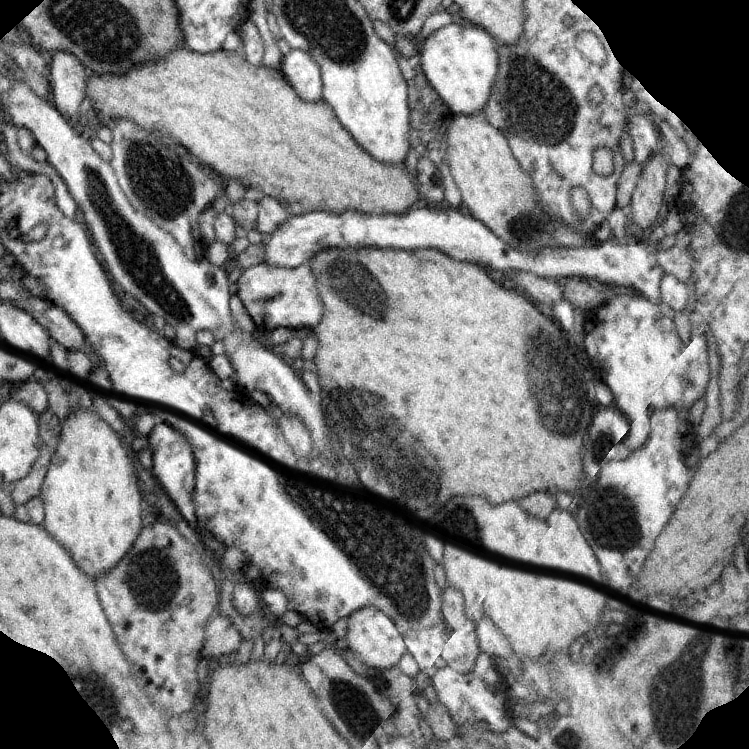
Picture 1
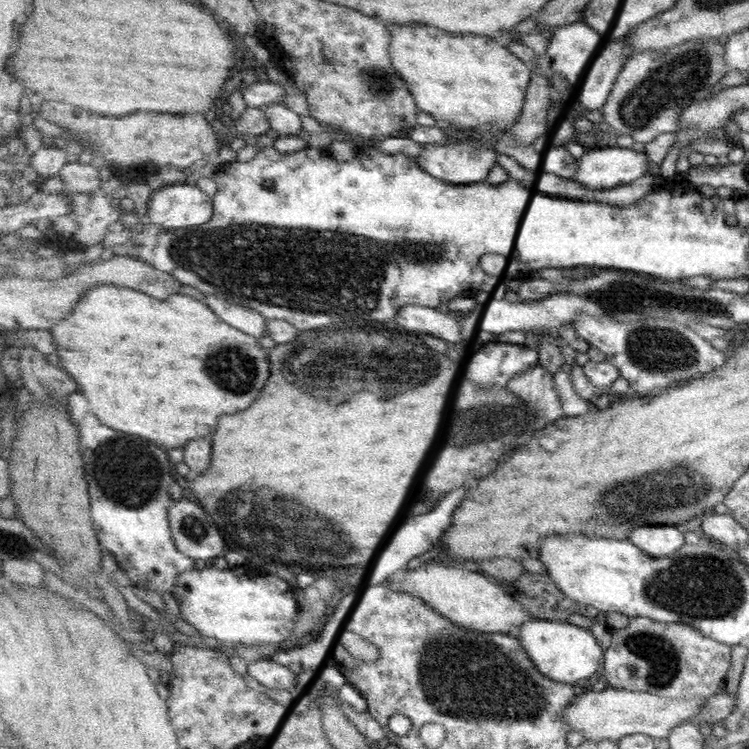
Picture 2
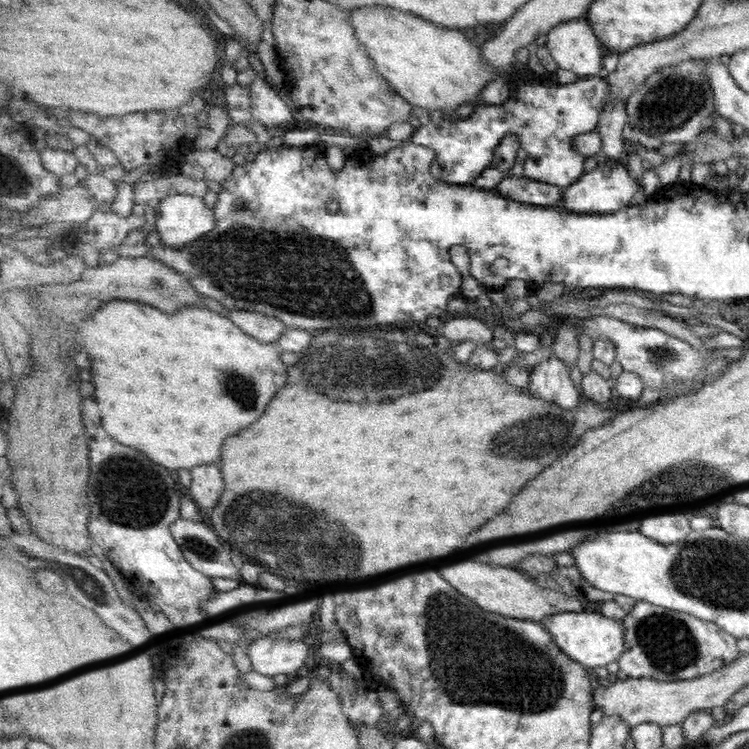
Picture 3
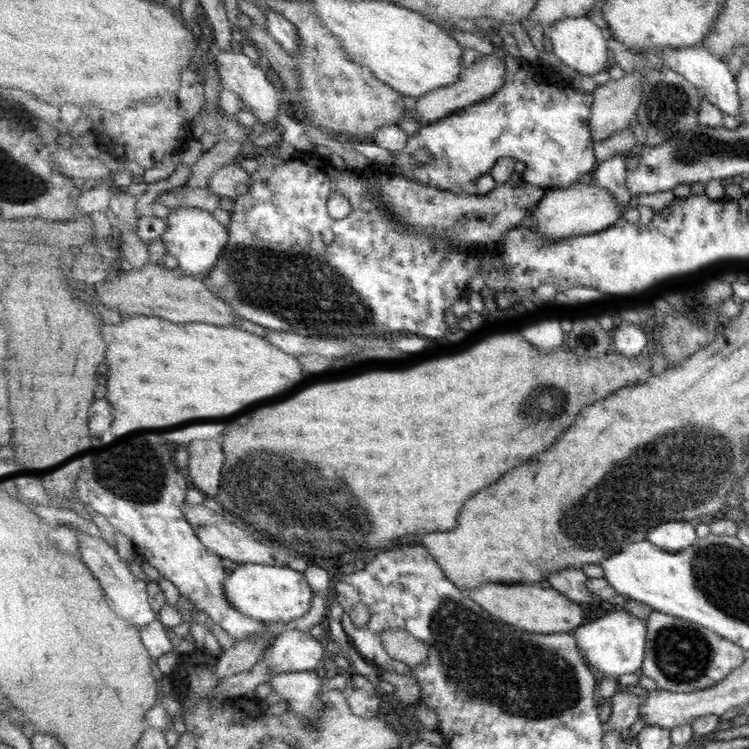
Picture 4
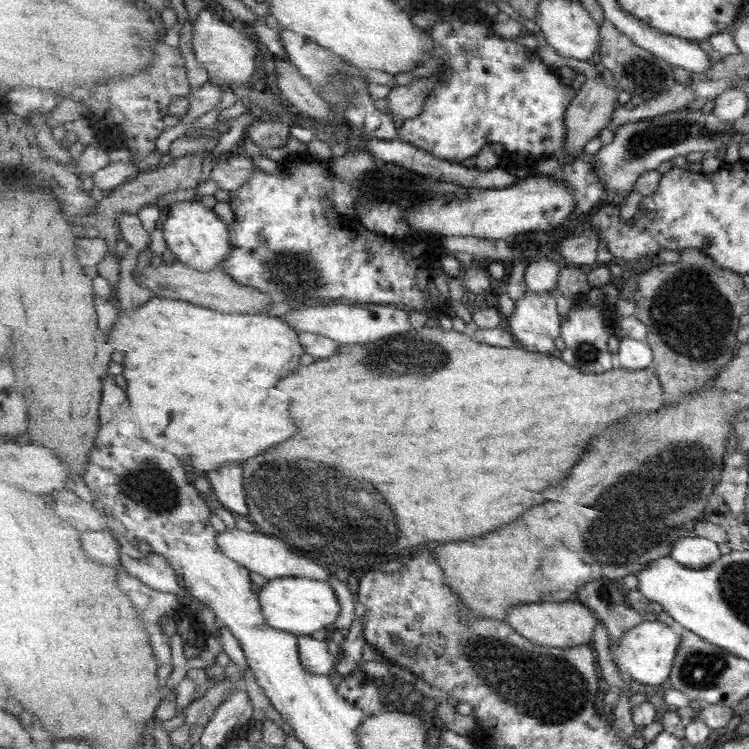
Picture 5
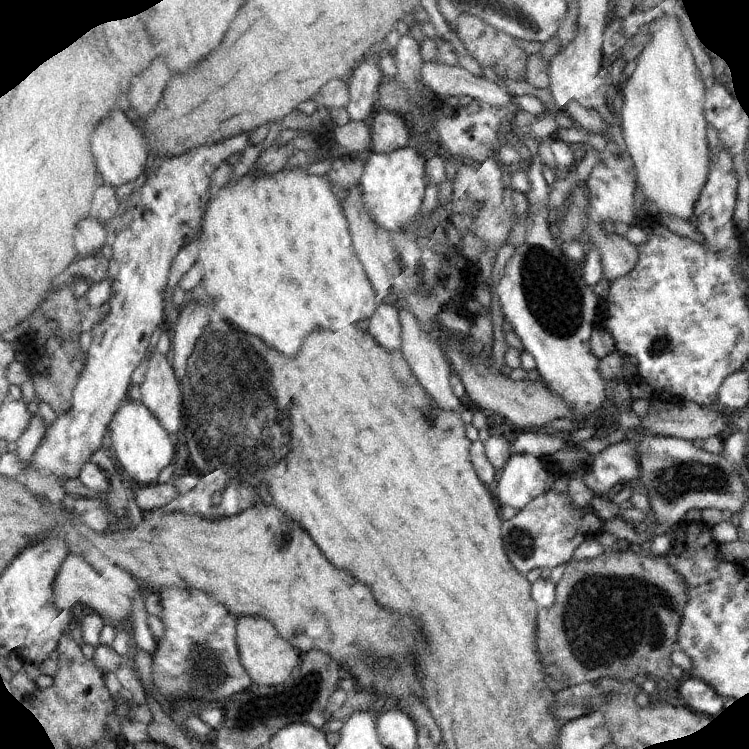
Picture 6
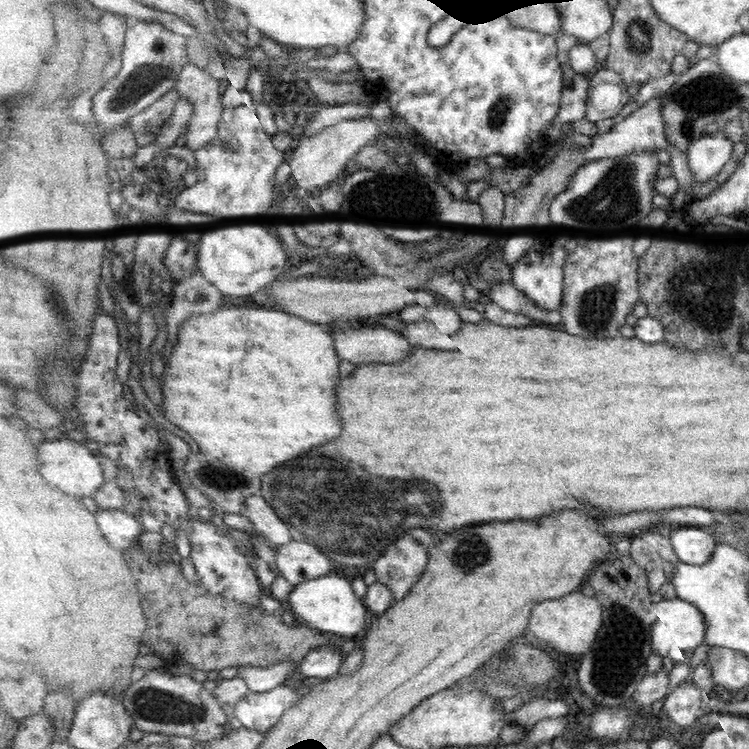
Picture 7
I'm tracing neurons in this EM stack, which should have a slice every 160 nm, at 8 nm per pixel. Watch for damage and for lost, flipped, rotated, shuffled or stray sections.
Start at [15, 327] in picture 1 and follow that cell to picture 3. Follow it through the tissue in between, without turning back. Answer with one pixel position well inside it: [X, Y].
[609, 189]

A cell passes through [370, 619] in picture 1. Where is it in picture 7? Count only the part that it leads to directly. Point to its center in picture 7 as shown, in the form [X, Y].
[238, 255]

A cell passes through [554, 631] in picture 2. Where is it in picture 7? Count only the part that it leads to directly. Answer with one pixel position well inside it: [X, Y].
[676, 625]

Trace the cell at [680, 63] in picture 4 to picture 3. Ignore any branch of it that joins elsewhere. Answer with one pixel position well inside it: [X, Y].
[737, 107]

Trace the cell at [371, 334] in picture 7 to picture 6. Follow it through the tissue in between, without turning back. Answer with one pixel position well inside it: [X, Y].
[385, 329]

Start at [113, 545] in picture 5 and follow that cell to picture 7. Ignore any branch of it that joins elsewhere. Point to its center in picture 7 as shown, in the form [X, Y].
[122, 530]

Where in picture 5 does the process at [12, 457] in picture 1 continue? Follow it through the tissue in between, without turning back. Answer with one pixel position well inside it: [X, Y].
[566, 25]

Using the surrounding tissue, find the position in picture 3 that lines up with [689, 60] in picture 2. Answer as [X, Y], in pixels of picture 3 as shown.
[699, 69]

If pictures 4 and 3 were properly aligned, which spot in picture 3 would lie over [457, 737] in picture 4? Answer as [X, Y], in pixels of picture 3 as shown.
[455, 729]

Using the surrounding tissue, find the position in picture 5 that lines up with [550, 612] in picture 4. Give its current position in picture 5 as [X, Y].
[562, 624]

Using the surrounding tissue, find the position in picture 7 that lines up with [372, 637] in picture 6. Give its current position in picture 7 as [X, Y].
[594, 509]

